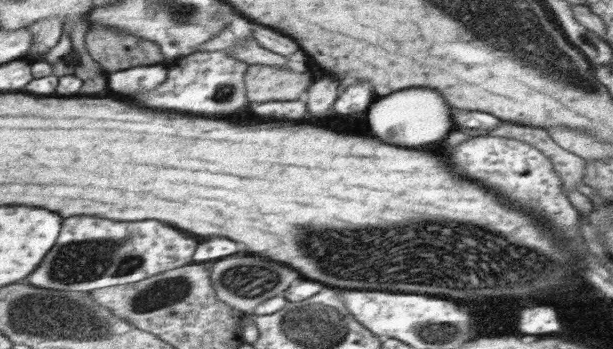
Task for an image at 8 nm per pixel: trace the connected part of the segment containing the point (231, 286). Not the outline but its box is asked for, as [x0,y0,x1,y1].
[211,254,298,314]

